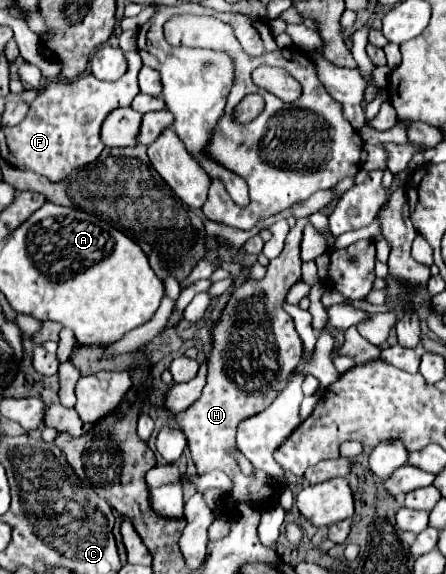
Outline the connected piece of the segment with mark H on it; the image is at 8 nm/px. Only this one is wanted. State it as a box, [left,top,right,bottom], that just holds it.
[176,218,306,512]

